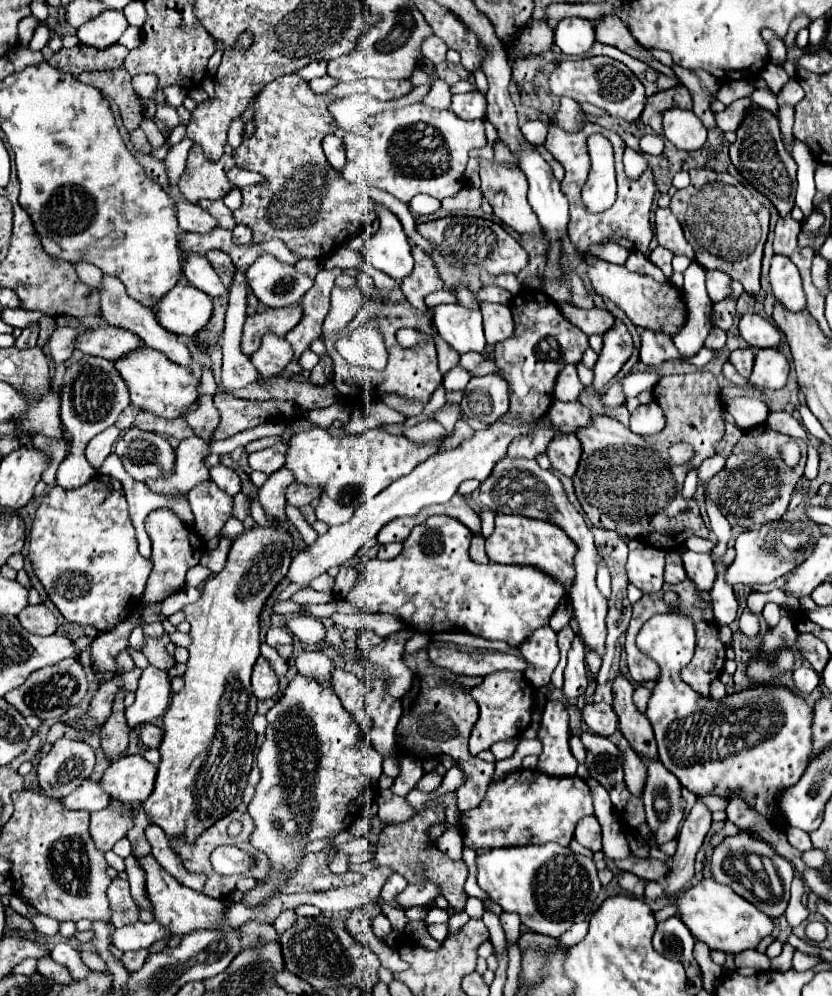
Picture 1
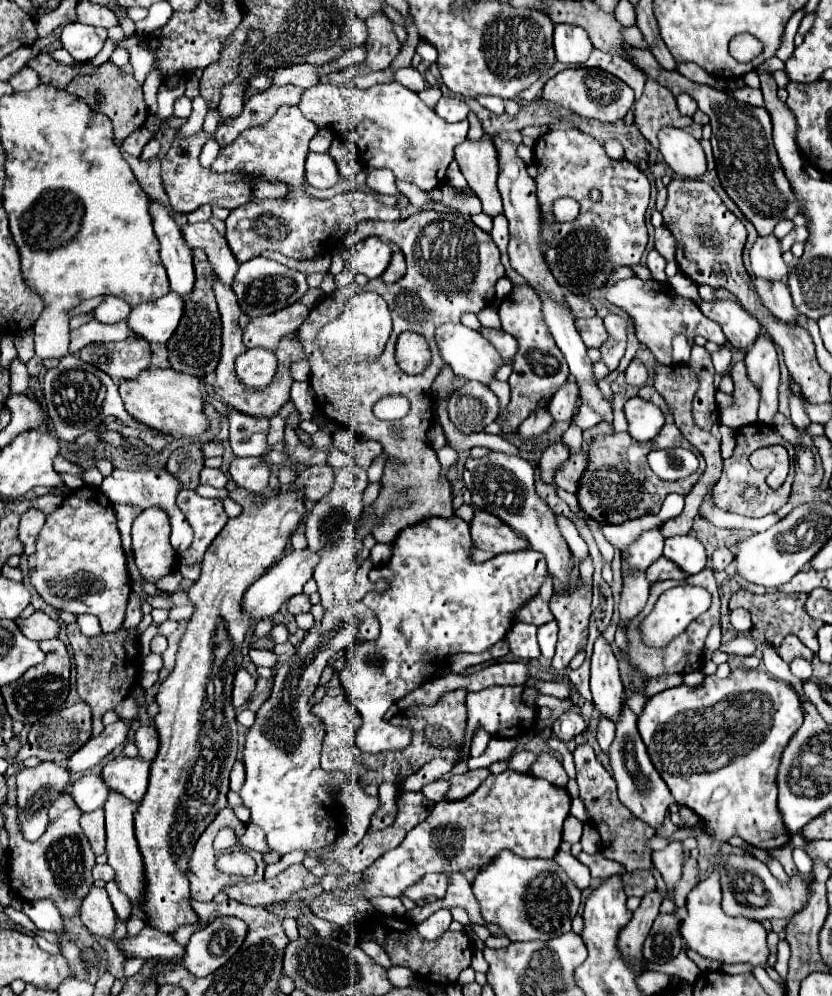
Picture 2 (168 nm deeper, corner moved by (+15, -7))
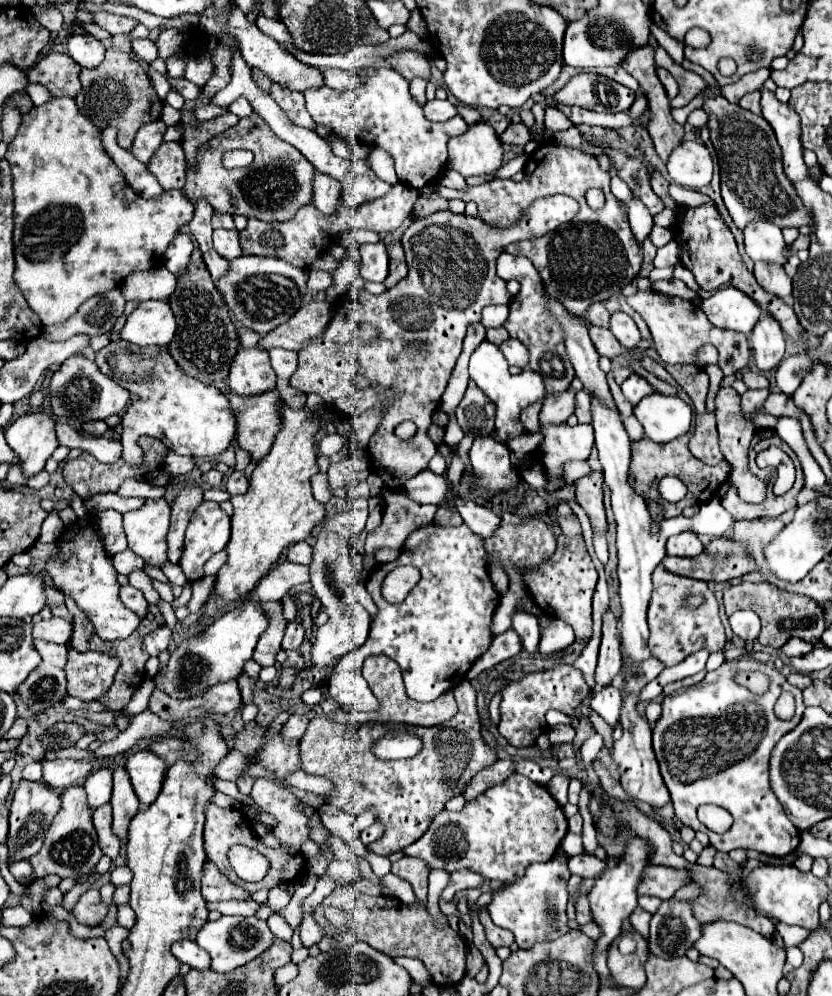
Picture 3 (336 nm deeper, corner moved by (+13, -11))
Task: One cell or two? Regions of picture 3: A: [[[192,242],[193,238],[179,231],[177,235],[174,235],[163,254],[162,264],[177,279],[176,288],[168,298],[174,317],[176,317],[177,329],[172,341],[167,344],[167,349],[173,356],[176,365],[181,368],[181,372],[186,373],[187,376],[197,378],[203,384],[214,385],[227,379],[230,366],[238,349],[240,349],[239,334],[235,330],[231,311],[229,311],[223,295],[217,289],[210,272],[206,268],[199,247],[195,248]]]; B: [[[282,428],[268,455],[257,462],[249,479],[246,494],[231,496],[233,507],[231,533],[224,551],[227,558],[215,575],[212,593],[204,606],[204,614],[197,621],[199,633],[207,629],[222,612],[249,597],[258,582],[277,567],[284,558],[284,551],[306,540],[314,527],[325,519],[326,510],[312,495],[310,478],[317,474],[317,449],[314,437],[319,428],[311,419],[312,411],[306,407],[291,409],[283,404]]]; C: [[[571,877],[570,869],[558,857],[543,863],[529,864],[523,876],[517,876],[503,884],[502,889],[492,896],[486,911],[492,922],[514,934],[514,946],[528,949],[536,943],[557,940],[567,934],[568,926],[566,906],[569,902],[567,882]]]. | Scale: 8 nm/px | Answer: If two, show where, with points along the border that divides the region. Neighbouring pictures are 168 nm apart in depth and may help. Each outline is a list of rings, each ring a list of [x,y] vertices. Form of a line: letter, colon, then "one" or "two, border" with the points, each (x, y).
A: two, border (194, 247), (186, 272), (176, 278)
B: one
C: one

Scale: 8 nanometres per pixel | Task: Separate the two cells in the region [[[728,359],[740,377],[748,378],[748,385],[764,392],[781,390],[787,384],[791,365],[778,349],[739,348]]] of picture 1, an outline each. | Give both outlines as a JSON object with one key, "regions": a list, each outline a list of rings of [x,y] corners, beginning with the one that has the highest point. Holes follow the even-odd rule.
{"regions":[[[[736,349],[728,357],[729,363],[735,367],[735,370],[739,373],[740,377],[748,378],[752,373],[752,367],[754,366],[754,354],[755,349]]],[[[778,349],[755,350],[748,385],[764,392],[781,390],[787,384],[790,366],[784,353]]]]}

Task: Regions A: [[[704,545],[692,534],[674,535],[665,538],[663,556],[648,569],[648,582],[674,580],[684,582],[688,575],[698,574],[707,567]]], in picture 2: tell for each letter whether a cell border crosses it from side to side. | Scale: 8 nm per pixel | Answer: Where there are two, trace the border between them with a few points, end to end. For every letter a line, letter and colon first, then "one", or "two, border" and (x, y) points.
A: two, border (663, 555), (675, 563), (687, 575)

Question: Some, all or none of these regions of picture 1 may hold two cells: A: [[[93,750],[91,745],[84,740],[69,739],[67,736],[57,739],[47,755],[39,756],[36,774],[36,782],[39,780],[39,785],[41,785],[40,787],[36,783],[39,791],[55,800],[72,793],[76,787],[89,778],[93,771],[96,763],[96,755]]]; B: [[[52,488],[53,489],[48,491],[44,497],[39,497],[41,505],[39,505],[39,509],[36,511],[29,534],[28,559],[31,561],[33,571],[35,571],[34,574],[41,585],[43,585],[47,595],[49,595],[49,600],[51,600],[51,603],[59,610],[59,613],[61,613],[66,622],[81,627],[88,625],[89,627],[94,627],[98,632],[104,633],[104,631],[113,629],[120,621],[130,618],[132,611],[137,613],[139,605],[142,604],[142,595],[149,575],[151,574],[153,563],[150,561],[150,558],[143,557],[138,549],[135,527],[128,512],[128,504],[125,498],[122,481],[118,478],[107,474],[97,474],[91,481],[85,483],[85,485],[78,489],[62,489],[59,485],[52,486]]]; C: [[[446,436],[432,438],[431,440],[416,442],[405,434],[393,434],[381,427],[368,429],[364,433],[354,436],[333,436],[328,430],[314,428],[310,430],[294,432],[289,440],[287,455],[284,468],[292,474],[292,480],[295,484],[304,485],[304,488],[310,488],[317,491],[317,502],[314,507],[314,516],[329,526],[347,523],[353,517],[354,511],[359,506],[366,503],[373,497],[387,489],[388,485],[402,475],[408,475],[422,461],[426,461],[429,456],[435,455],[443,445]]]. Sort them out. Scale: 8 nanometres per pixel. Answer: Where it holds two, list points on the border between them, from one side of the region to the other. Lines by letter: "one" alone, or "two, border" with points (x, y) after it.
A: one
B: one
C: one

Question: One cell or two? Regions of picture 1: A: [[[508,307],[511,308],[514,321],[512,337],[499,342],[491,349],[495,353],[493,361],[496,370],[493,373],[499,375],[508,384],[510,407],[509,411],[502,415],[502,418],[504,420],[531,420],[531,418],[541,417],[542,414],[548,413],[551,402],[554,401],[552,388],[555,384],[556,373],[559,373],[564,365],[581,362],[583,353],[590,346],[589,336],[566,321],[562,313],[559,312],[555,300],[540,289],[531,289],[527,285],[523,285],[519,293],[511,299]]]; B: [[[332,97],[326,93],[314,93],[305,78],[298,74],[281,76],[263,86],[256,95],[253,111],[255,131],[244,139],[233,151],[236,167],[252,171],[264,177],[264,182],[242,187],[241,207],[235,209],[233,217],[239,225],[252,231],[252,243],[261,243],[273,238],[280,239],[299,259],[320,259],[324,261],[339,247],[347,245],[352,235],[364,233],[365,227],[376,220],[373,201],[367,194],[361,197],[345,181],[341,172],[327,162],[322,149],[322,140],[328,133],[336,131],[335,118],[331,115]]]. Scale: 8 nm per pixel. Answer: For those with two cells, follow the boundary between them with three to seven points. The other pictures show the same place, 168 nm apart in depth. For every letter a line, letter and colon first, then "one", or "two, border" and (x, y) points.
A: one
B: one

